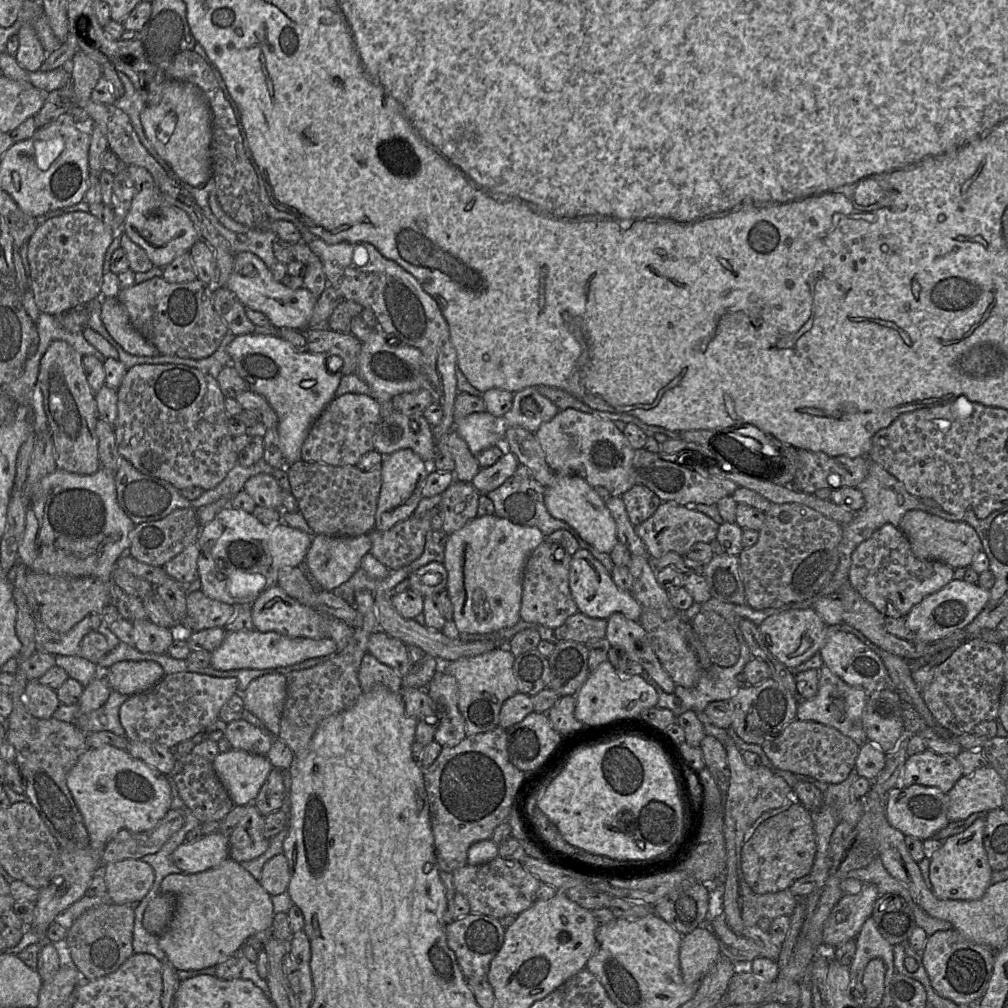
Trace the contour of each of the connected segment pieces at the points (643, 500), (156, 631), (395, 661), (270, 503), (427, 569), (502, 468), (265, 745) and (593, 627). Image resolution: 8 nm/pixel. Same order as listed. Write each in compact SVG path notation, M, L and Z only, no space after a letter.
M636 484L621 495L627 514L634 526L648 520L662 503L661 499L648 487Z
M136 620L132 623L135 648L143 653L167 654L176 637L176 630L159 627L150 620Z
M382 631L370 636L368 653L394 669L402 678L408 675L413 667L409 660L407 645Z
M266 473L256 474L245 482L243 490L257 506L282 510L282 488L273 476Z
M430 562L409 575L409 589L422 597L439 594L446 589L447 578L447 570L442 563Z
M505 449L504 454L493 465L479 470L473 478L472 484L480 495L486 495L513 476L518 464L516 456Z
M242 719L227 724L225 738L233 749L266 756L275 736L266 729L260 729Z
M578 611L556 628L554 635L557 641L575 641L585 644L591 639L605 637L606 629L607 619L592 618Z

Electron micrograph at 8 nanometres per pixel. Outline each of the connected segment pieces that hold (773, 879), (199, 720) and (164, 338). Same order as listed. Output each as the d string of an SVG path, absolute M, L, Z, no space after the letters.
M795 802L786 811L761 823L741 849L741 871L757 895L788 890L795 881L808 875L816 855L816 837L811 813Z
M184 672L164 675L151 690L129 696L119 709L119 720L129 741L151 741L173 748L190 740L218 719L221 708L237 690L236 678Z
M154 277L120 290L117 299L126 309L133 327L157 348L160 355L202 359L211 356L219 348L228 332L225 322L213 306L213 289L214 286L197 278L191 282L169 283L163 277Z

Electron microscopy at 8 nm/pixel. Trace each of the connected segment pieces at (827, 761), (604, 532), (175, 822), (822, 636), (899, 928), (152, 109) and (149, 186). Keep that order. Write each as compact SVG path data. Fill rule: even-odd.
M798 719L787 724L777 736L765 741L761 746L777 769L813 777L827 784L841 783L849 776L855 768L860 749L851 738L833 727Z
M555 475L554 483L545 488L544 503L552 517L566 522L598 551L610 554L619 542L616 523L609 508L584 478L577 475Z
M169 810L151 829L134 833L120 831L105 846L101 856L101 865L125 859L141 859L158 852L162 846L184 824L185 817L181 810Z
M812 607L790 609L780 614L771 615L758 626L766 648L774 658L791 670L819 652L826 641L827 628L828 625Z
M897 895L879 896L871 918L882 937L892 946L908 941L917 927L911 909L905 900Z
M165 79L157 105L146 105L141 116L146 137L184 182L205 186L211 178L212 114L207 98L192 83Z
M129 165L134 195L124 222L124 231L148 255L154 266L165 268L178 256L189 253L201 236L185 211L168 202L150 174L141 166Z

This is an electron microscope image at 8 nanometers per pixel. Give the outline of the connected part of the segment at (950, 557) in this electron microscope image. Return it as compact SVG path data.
M911 510L904 514L899 528L908 539L916 557L922 560L940 561L953 569L969 567L977 554L983 550L976 531L963 521L948 521L937 515Z

